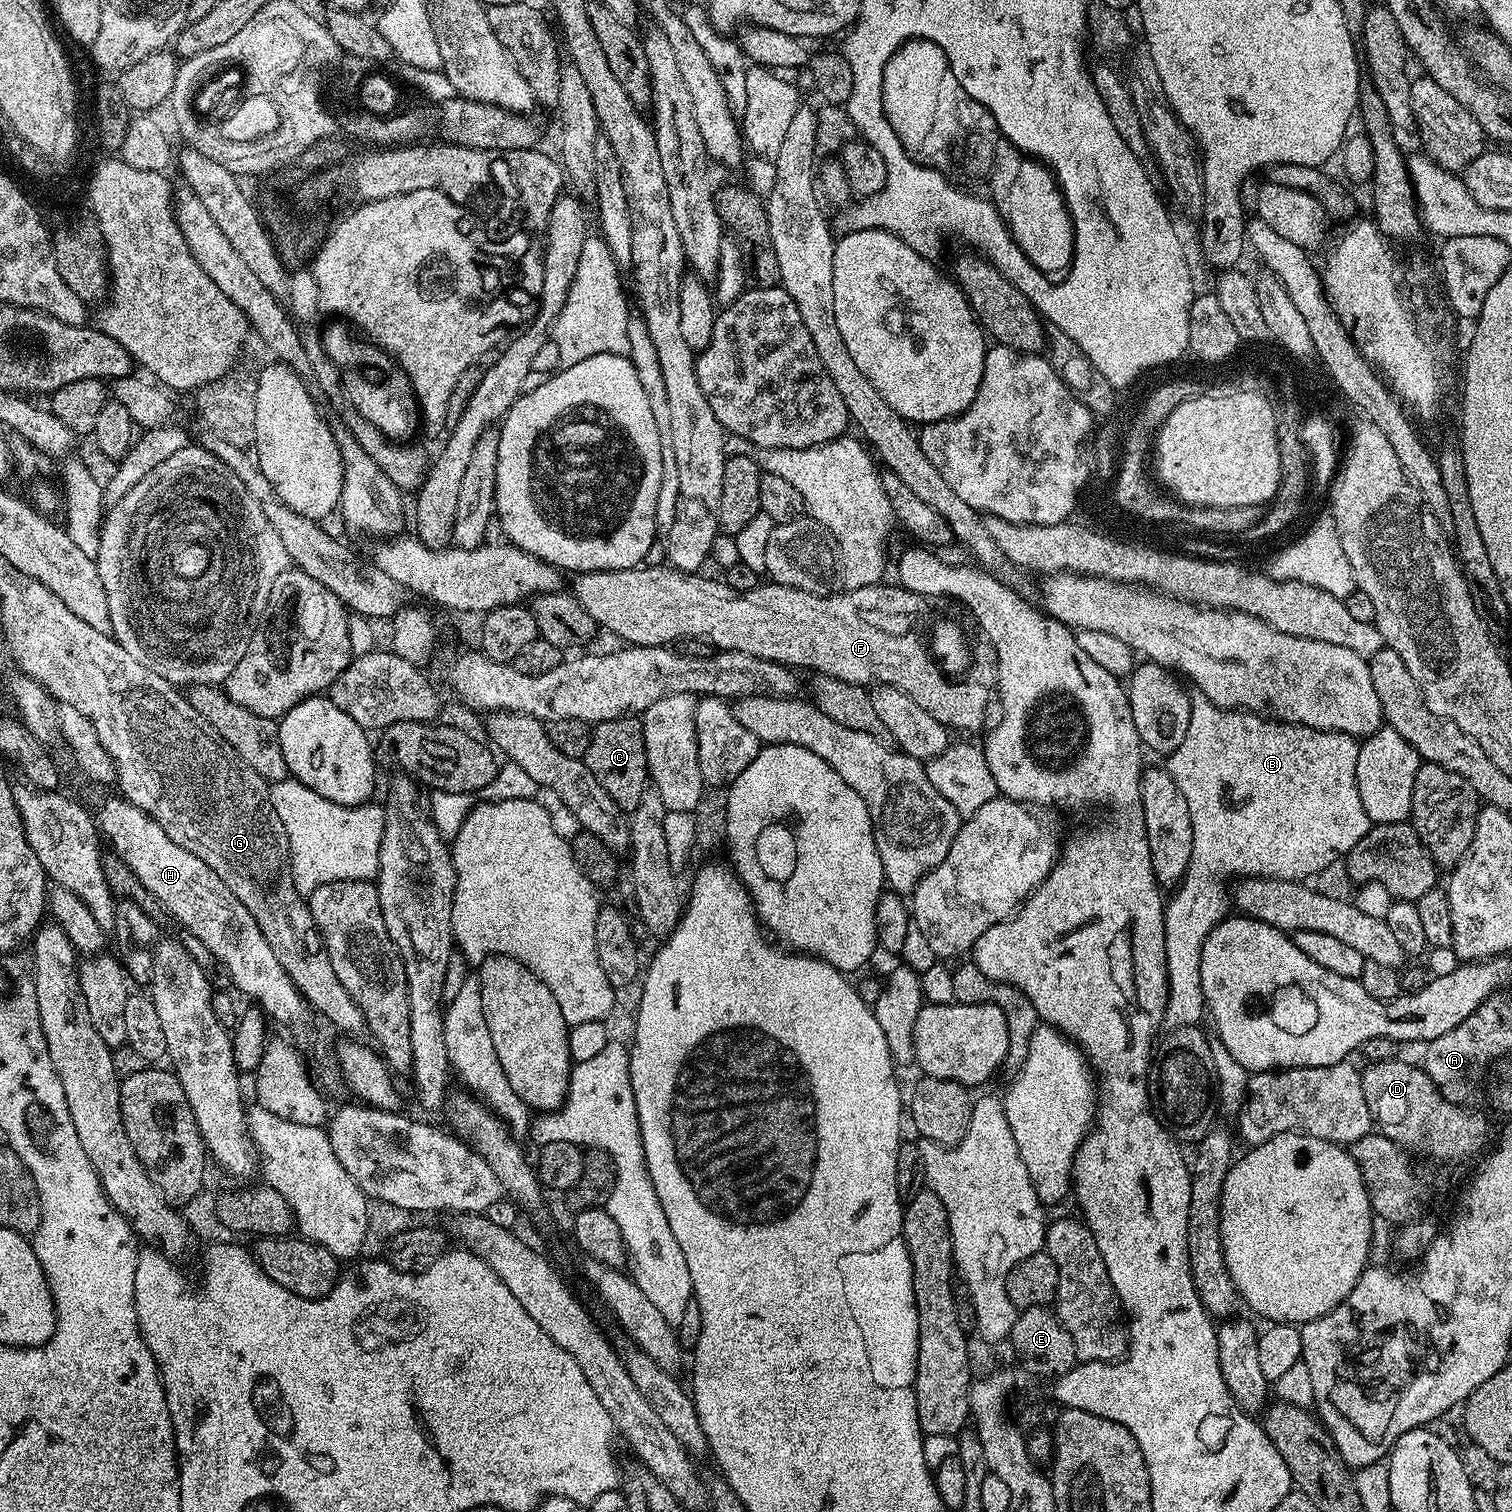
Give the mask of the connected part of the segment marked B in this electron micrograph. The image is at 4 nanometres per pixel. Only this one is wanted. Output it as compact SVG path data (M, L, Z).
M1196 692L1192 700L1192 717L1190 726L1186 726L1186 738L1182 738L1182 746L1174 750L1167 757L1166 767L1168 773L1174 778L1178 790L1182 790L1182 798L1186 798L1186 806L1190 806L1190 826L1194 830L1192 843L1192 857L1188 863L1187 878L1180 881L1175 889L1176 897L1167 901L1164 909L1164 945L1166 946L1166 970L1168 971L1168 1001L1164 1011L1164 1024L1168 1028L1181 1028L1187 1024L1199 1025L1200 1019L1205 1019L1206 1005L1202 994L1202 946L1220 921L1230 912L1230 892L1224 889L1224 876L1243 878L1245 876L1269 876L1275 880L1307 881L1307 876L1316 876L1323 868L1328 868L1336 859L1347 857L1354 846L1358 846L1361 838L1367 834L1370 821L1366 810L1362 806L1362 798L1358 798L1356 785L1356 763L1360 749L1357 737L1347 736L1341 732L1320 732L1317 728L1307 728L1301 724L1285 724L1275 718L1259 712L1246 712L1243 710L1229 710L1219 708L1206 698L1206 694Z

